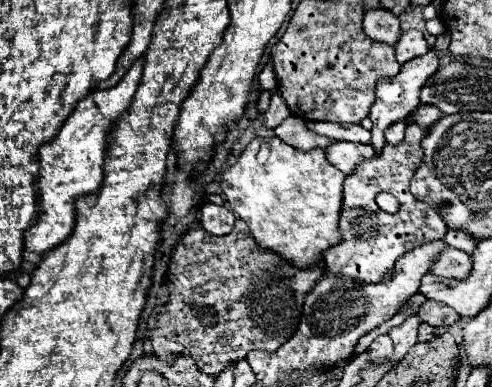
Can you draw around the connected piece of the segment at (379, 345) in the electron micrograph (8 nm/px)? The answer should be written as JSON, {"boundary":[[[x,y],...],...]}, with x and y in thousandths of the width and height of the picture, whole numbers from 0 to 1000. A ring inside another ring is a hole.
{"boundary":[[[774,866],[774,871],[766,871],[766,876],[754,886],[750,902],[754,902],[754,907],[750,907],[750,928],[754,928],[754,933],[770,933],[770,928],[787,922],[787,912],[795,912],[799,881],[791,876],[791,866]]]}

